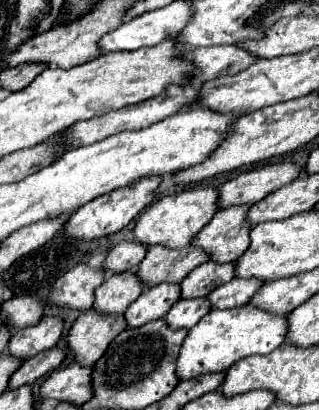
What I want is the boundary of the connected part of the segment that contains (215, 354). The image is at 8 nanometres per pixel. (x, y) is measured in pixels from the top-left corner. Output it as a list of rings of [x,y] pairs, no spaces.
[[[252,306],[208,312],[194,328],[188,330],[178,356],[178,380],[194,380],[202,374],[226,372],[232,364],[248,356],[262,356],[276,350],[286,340],[286,316],[272,316]]]

